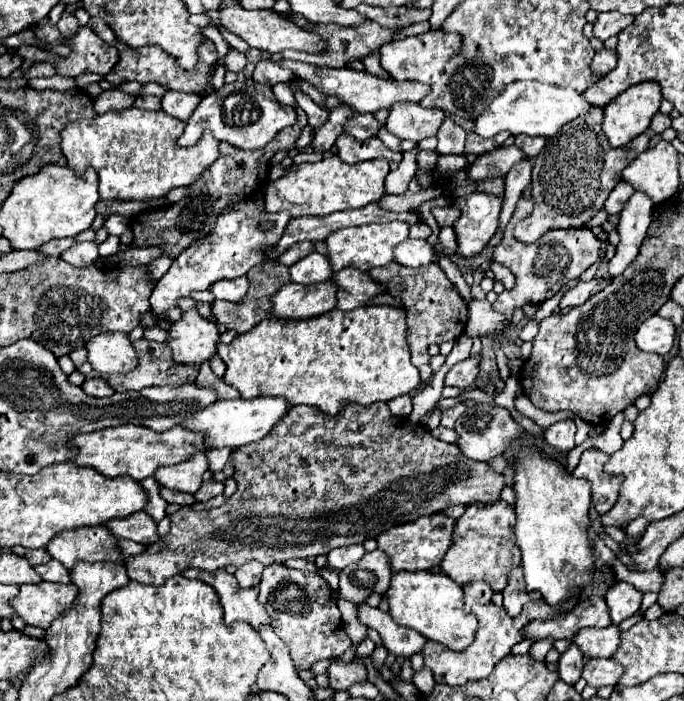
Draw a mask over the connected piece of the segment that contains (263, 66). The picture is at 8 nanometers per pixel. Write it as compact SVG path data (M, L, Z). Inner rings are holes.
M262 60L262 62L256 64L256 70L254 70L252 78L254 78L256 82L260 82L260 84L264 82L264 84L268 84L268 86L274 86L276 82L290 82L290 80L294 80L296 76L294 76L294 72L282 68L280 64L276 64L276 62L272 62L272 60Z

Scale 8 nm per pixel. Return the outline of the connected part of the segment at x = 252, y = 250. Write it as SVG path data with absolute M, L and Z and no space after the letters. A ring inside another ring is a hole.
M254 200L238 202L230 208L226 208L222 212L222 216L218 216L214 232L208 234L204 240L196 240L194 244L190 244L190 248L186 248L174 260L172 268L160 278L158 286L154 288L154 292L150 296L152 316L158 322L168 320L166 312L170 308L176 308L180 298L190 298L190 294L194 290L208 290L218 280L230 280L230 278L246 276L246 272L252 266L262 264L266 260L262 248L276 244L280 240L284 228L286 228L286 222L284 222L282 214L268 214L264 210L258 210L254 206ZM262 220L270 220L278 226L274 226L270 232L260 232L258 222L262 222Z

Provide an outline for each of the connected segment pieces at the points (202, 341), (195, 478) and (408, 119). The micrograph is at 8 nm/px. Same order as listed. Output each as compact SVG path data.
M196 310L184 312L184 316L168 330L168 346L178 364L204 364L216 354L218 342L220 332L216 324L202 318Z
M196 452L190 460L184 460L184 462L174 464L174 466L158 468L154 478L158 484L162 484L170 490L196 494L204 482L206 470L208 470L206 452Z
M394 104L384 126L400 140L420 142L424 138L436 136L442 120L444 120L442 110L422 108L420 104Z

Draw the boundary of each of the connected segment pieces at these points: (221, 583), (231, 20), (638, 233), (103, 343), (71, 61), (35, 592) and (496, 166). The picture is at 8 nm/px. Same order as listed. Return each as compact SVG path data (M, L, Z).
M186 570L182 572L182 576L192 580L202 580L218 592L224 608L224 622L228 626L234 622L246 622L254 630L262 630L262 626L272 626L272 620L264 604L258 602L258 588L248 588L248 590L238 588L236 578L226 570L214 570L214 572Z
M224 2L220 8L220 20L226 30L230 30L236 36L240 36L242 40L246 40L248 46L260 48L270 54L284 52L284 50L300 50L300 52L310 52L310 54L326 52L326 42L316 32L298 28L296 24L292 24L284 16L276 14L274 10L244 10L236 2Z
M634 192L632 198L626 202L624 210L620 212L620 244L616 248L616 256L608 262L608 272L612 278L620 276L626 266L638 256L638 250L650 226L650 212L654 210L654 206L656 204L648 196L642 196L642 192Z
M122 332L100 334L86 344L88 362L92 364L98 376L108 374L126 374L132 372L138 364L134 346L130 338Z
M88 26L80 28L78 34L64 44L68 44L72 52L68 58L64 58L64 62L56 64L58 74L62 76L76 78L86 72L106 76L118 62L118 50L98 38Z
M24 584L20 594L10 602L16 614L30 626L48 628L58 616L68 612L78 596L78 586L74 584Z
M500 146L496 150L490 150L482 156L478 156L466 170L468 180L482 182L482 180L494 180L494 178L506 178L506 174L512 170L514 164L524 160L524 152L516 146Z

